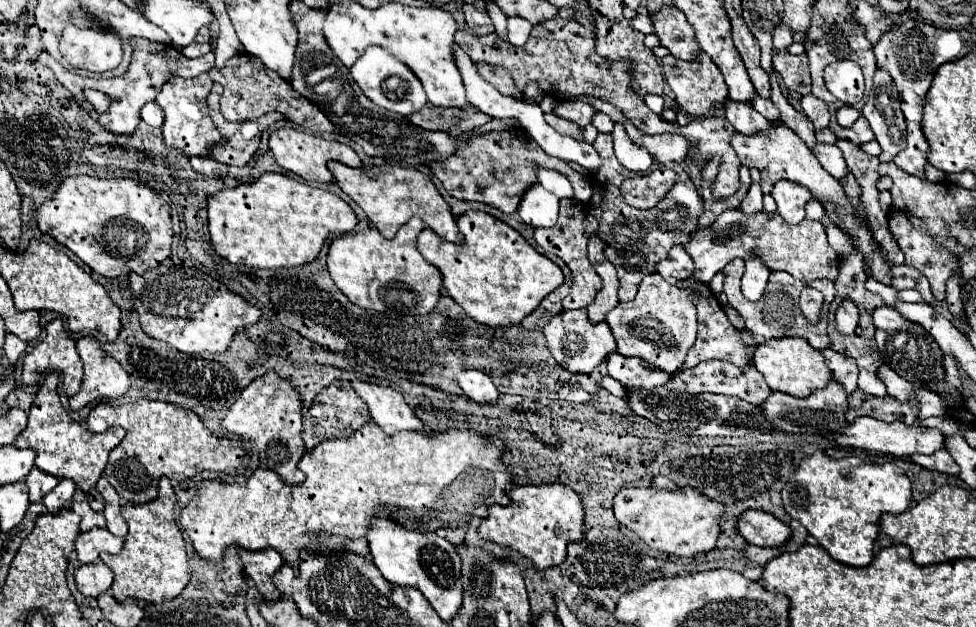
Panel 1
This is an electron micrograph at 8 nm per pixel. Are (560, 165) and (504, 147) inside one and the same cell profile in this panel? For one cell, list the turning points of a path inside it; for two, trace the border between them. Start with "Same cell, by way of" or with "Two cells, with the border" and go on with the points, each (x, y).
Same cell, by way of (532, 154)

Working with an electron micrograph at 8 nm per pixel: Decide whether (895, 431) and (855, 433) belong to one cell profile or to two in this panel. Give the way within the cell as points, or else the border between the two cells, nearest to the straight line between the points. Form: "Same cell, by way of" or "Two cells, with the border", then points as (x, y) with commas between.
Same cell, by way of (875, 439)

